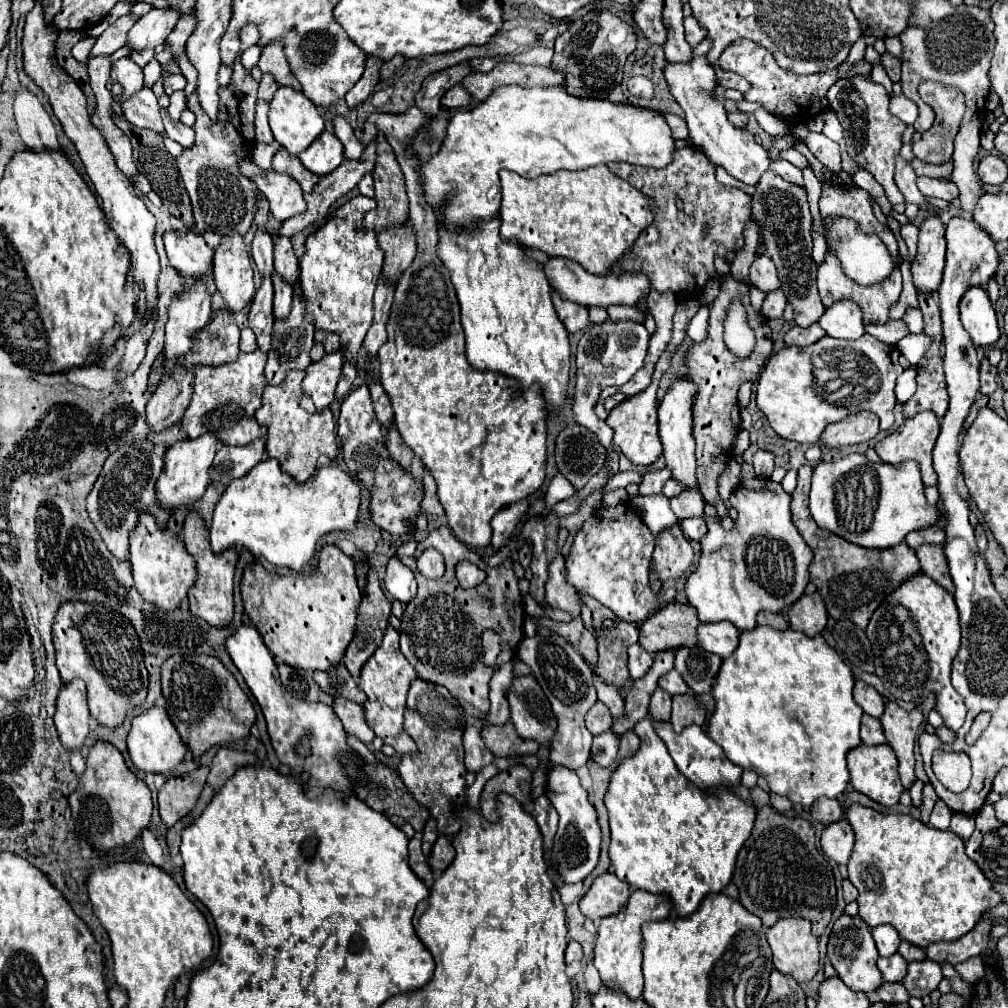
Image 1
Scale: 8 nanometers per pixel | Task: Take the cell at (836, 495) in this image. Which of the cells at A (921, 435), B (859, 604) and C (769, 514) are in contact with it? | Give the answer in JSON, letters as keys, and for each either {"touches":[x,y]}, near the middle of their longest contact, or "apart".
{"A":{"touches":[905,461]},"B":{"touches":[836,533]},"C":"apart"}

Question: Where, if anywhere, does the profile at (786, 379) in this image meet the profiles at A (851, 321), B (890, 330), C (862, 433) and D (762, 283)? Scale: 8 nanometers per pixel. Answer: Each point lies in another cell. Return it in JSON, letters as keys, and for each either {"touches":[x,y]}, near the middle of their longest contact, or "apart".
{"A":{"touches":[845,339]},"B":{"touches":[879,340]},"C":{"touches":[849,415]},"D":"apart"}

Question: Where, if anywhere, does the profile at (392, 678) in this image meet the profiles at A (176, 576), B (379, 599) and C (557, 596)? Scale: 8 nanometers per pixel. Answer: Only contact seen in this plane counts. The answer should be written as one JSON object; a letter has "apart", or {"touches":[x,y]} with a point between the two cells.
{"A":"apart","B":{"touches":[373,653]},"C":"apart"}

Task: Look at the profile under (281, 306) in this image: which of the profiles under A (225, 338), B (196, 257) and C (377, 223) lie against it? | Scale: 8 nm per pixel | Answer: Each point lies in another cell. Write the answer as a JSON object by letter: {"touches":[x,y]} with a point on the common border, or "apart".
{"A":"apart","B":"apart","C":"apart"}

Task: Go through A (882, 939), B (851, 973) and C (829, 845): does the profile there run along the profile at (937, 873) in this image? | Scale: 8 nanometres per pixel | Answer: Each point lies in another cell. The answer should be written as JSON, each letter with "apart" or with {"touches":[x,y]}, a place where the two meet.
{"A":{"touches":[892,927]},"B":{"touches":[864,921]},"C":{"touches":[853,837]}}

